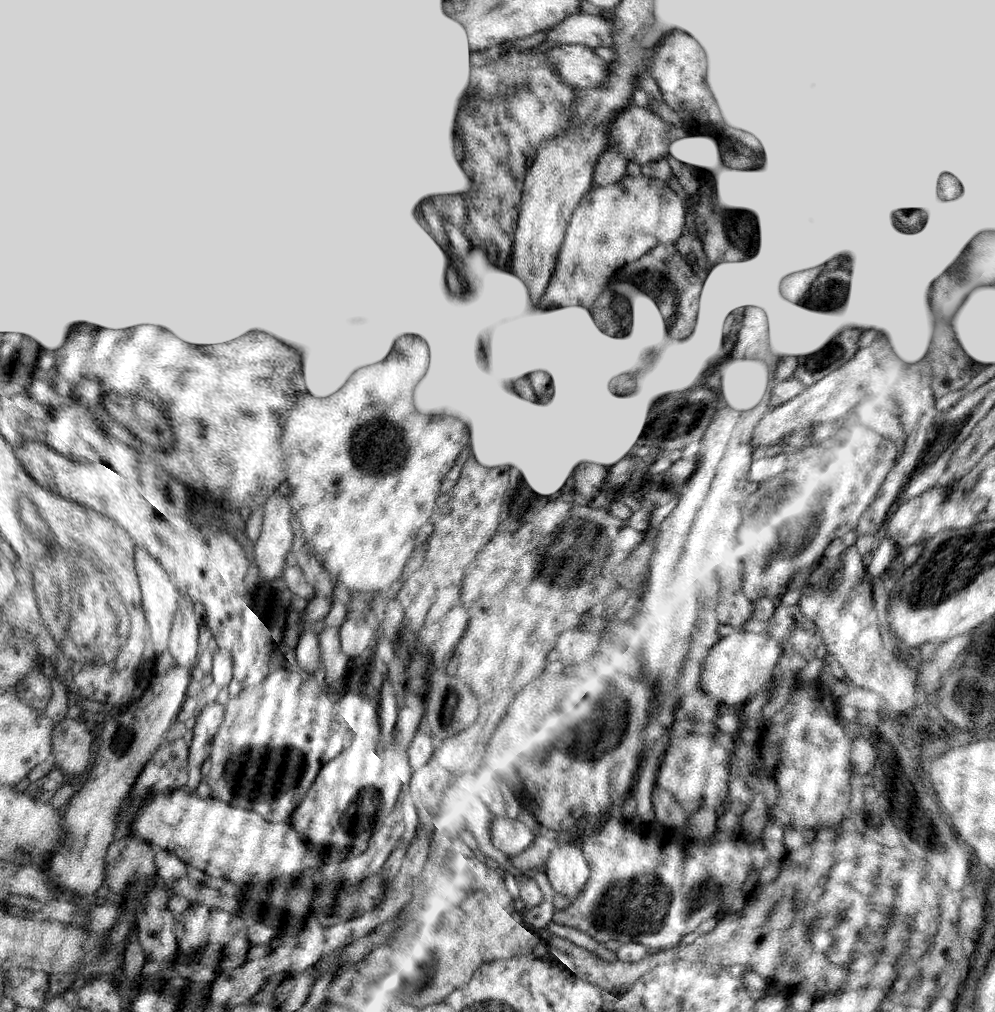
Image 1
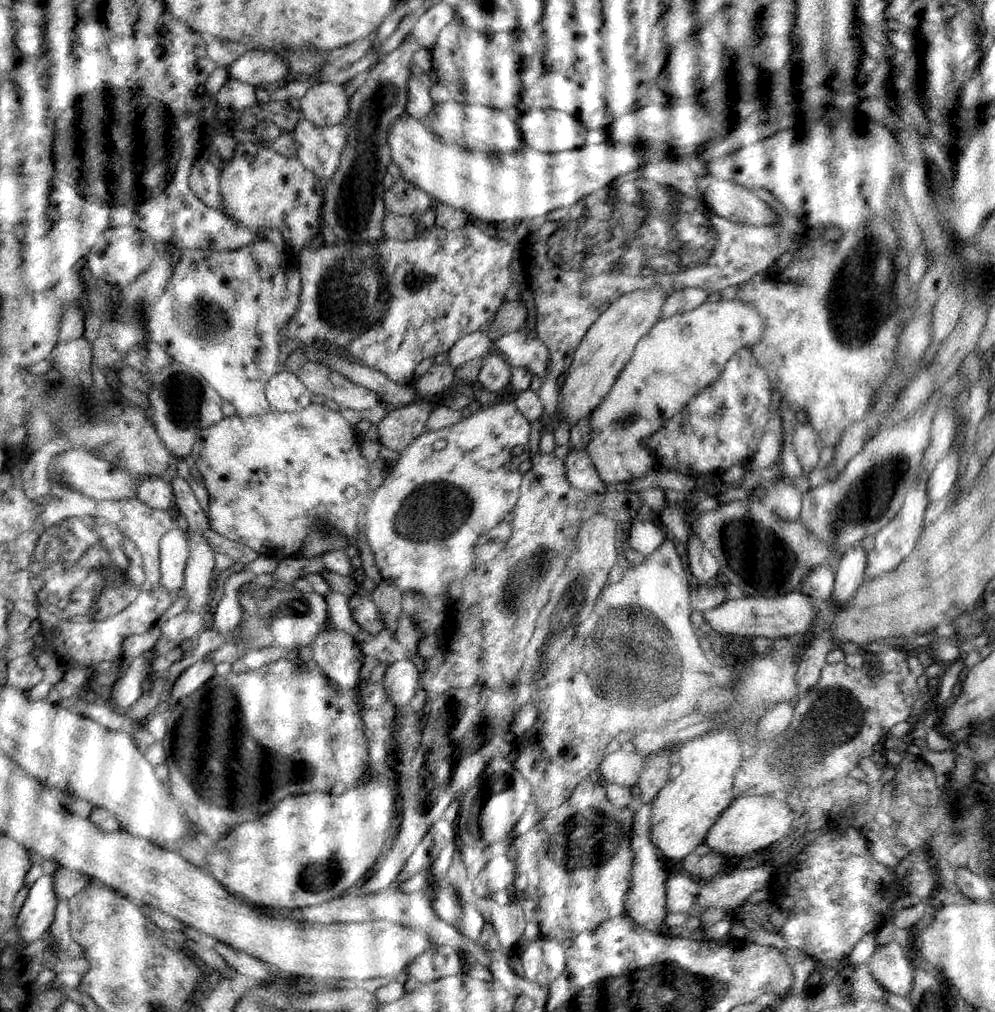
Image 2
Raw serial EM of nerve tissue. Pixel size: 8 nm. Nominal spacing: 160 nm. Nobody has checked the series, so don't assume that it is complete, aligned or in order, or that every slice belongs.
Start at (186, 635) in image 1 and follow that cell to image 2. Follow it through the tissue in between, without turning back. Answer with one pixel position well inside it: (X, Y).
(200, 570)

